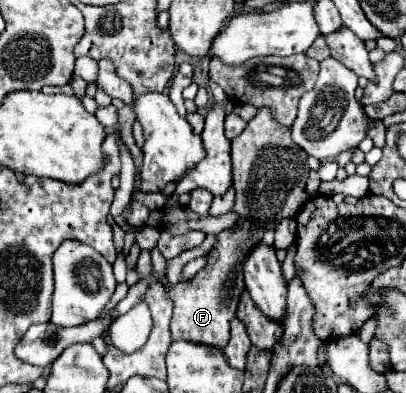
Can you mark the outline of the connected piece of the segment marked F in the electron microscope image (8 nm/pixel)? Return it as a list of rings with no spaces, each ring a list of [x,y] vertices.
[[[260,108],[258,114],[248,122],[244,132],[232,140],[232,188],[236,190],[236,202],[232,212],[238,214],[238,222],[234,228],[224,230],[216,234],[216,242],[212,250],[206,256],[206,266],[192,278],[192,280],[180,280],[170,288],[170,298],[174,302],[174,316],[172,316],[172,338],[174,340],[188,340],[194,344],[206,344],[214,348],[224,348],[228,344],[230,336],[230,322],[236,316],[236,308],[240,302],[244,286],[242,276],[242,262],[248,252],[260,244],[262,234],[266,230],[272,230],[282,218],[294,218],[300,208],[308,202],[308,194],[304,190],[306,178],[308,178],[308,154],[304,154],[290,138],[290,128],[278,124],[272,118],[272,112],[268,108]]]

